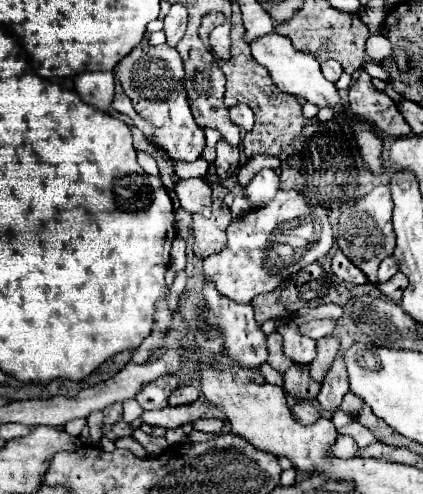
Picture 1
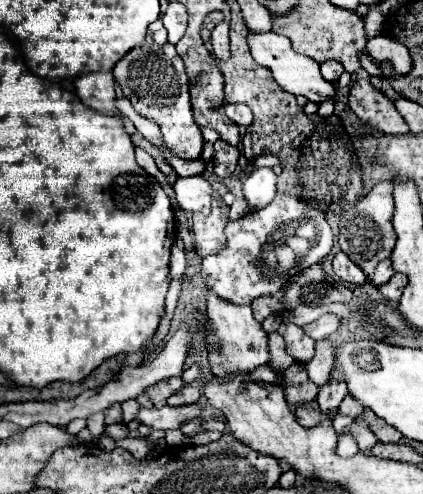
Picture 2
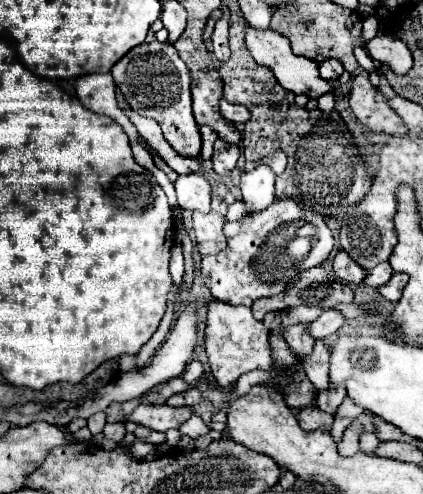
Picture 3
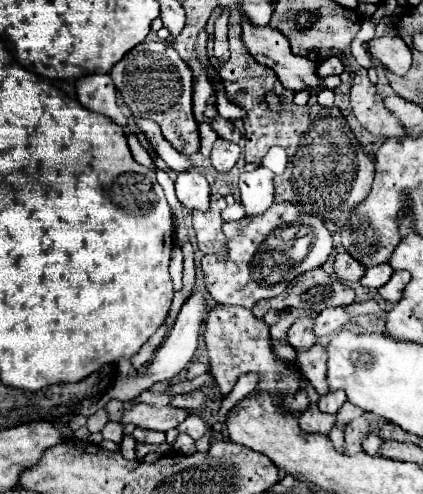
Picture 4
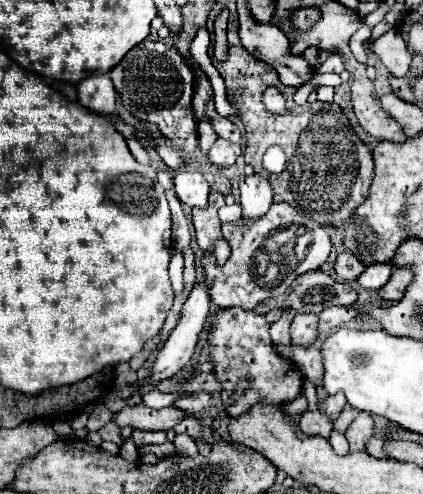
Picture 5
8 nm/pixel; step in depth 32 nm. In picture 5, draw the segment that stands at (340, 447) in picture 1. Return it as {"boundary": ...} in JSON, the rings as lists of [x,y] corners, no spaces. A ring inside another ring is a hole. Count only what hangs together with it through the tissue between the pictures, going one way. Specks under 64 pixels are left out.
{"boundary":[[[360,412],[346,430],[346,438],[350,442],[350,452],[364,452],[366,442],[374,436],[374,418],[368,412]]]}

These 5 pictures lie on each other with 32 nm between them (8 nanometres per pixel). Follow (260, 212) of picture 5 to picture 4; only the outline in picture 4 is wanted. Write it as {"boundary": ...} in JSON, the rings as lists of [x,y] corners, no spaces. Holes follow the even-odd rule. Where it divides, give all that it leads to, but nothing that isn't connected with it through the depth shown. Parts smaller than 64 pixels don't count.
{"boundary":[[[264,166],[258,168],[258,190],[250,190],[250,200],[242,200],[246,208],[246,216],[260,216],[272,206],[272,198],[274,198],[272,178],[274,174],[268,168]]]}

